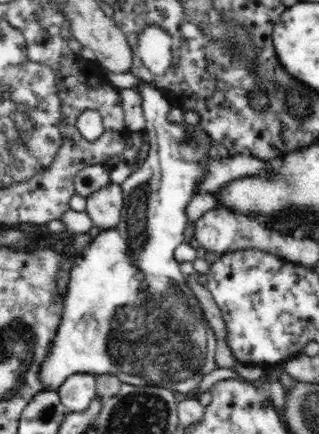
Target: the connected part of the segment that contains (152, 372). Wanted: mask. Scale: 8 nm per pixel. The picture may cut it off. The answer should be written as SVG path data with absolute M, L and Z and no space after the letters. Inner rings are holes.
M141 80L138 87L135 88L139 96L142 98L142 108L144 117L146 118L145 137L148 144L148 153L144 161L130 174L130 176L121 184L124 205L123 213L119 224L112 229L101 230L89 244L81 250L73 262L72 269L70 270L70 279L66 286L64 296L63 314L61 314L61 324L51 342L51 350L45 356L43 364L39 366L39 376L42 383L43 392L58 392L59 386L63 386L63 382L75 373L89 373L95 375L111 373L116 378L121 380L121 383L127 383L131 386L144 388L145 386L160 387L169 389L179 397L186 397L187 395L194 395L199 388L199 383L202 381L205 374L211 374L213 370L217 370L218 366L215 363L215 352L217 350L217 339L215 339L215 331L209 326L208 320L203 316L203 309L198 303L197 297L189 288L186 277L181 273L180 263L173 257L173 251L183 241L183 232L185 226L189 222L187 220L187 213L185 208L189 206L189 201L195 194L202 193L201 186L204 177L207 174L207 166L209 166L209 158L215 155L214 140L211 135L203 128L202 123L192 125L186 128L186 125L181 123L173 123L167 119L167 112L170 110L169 99L167 99L162 90L154 87L153 84L149 85Z

